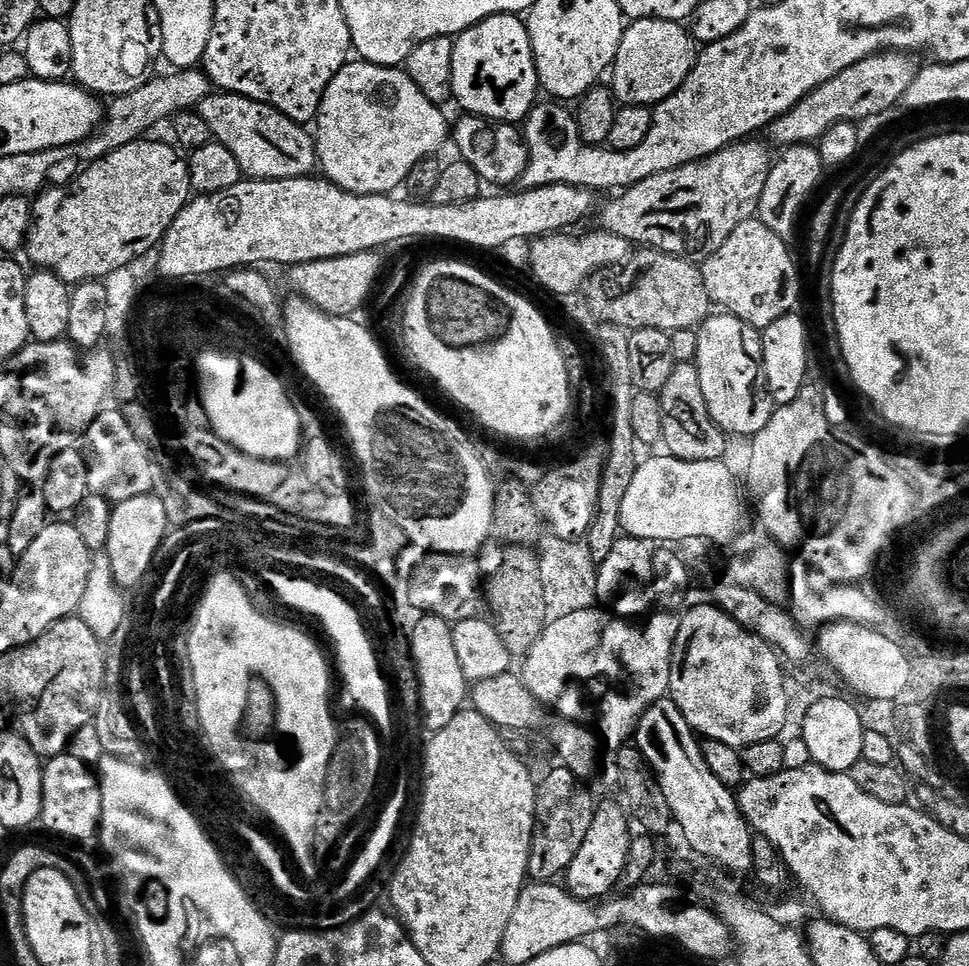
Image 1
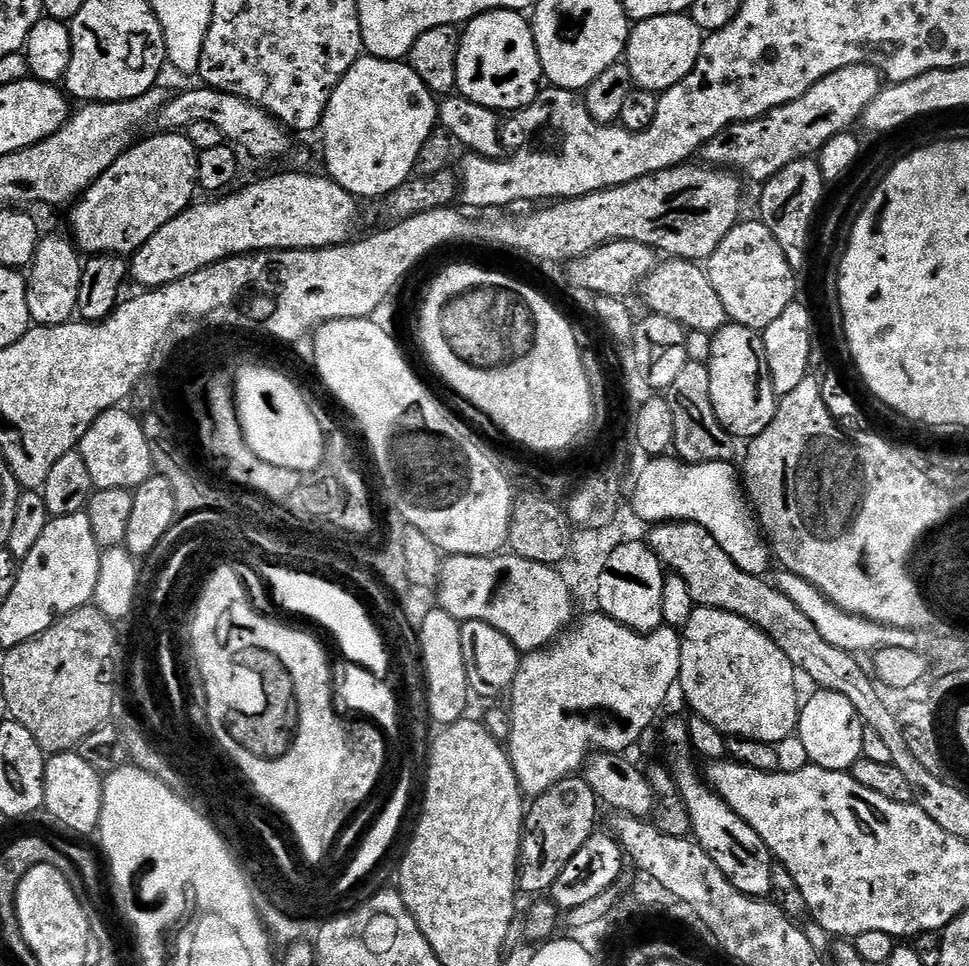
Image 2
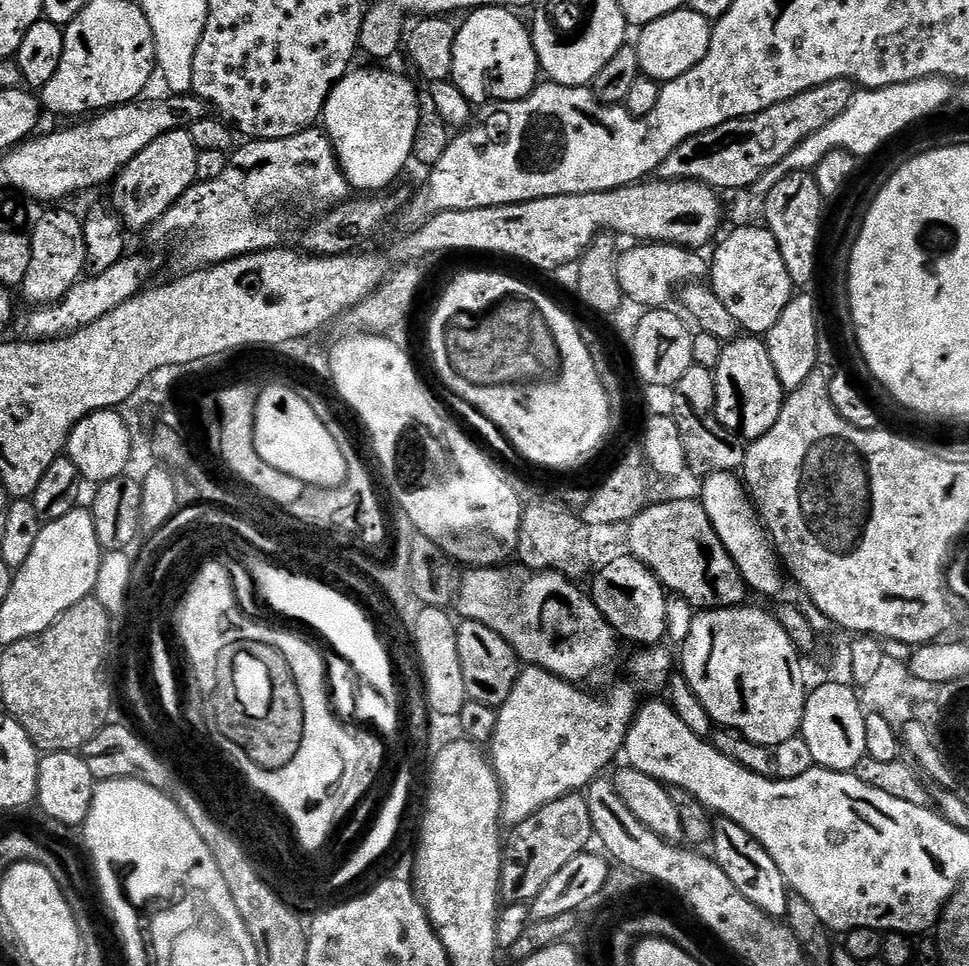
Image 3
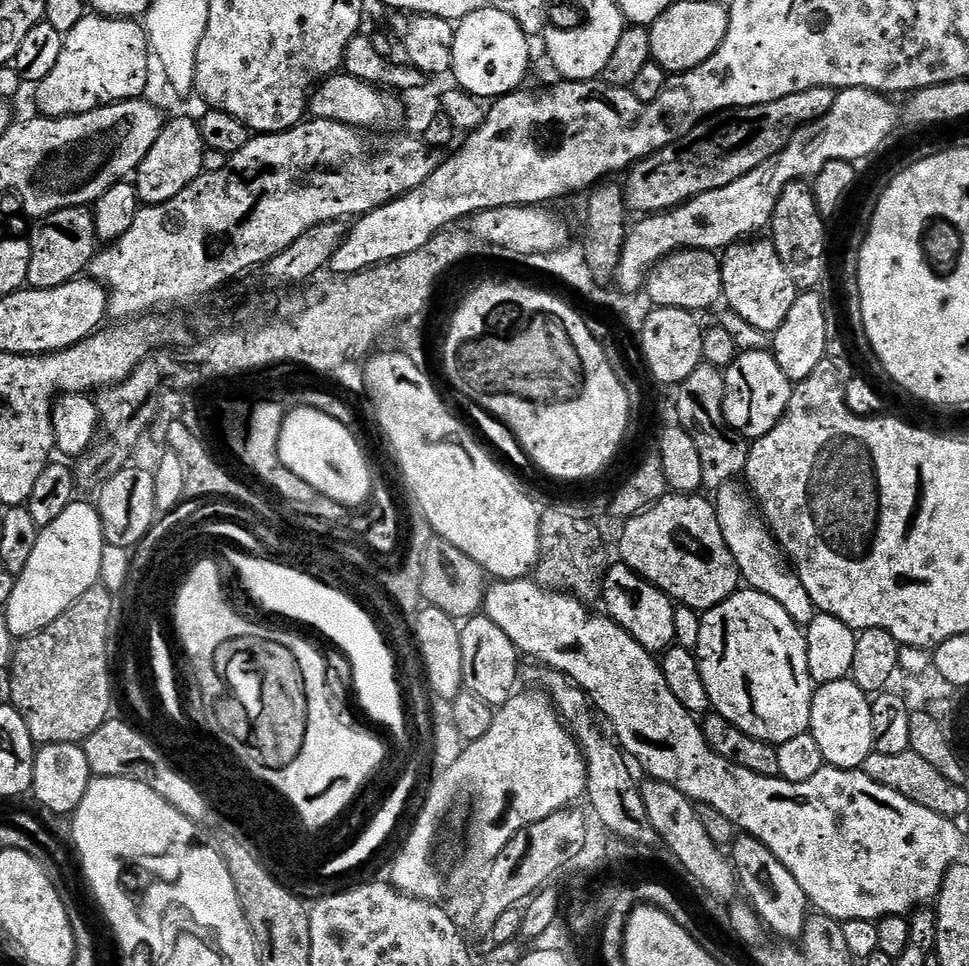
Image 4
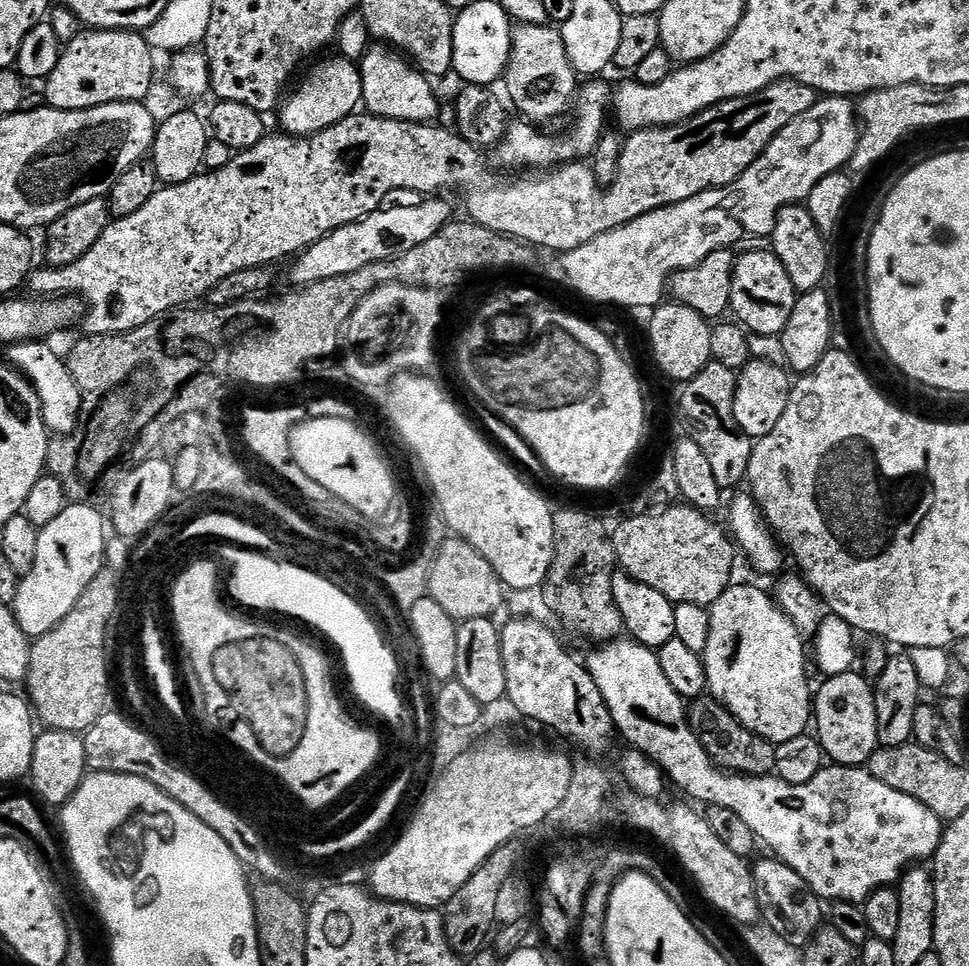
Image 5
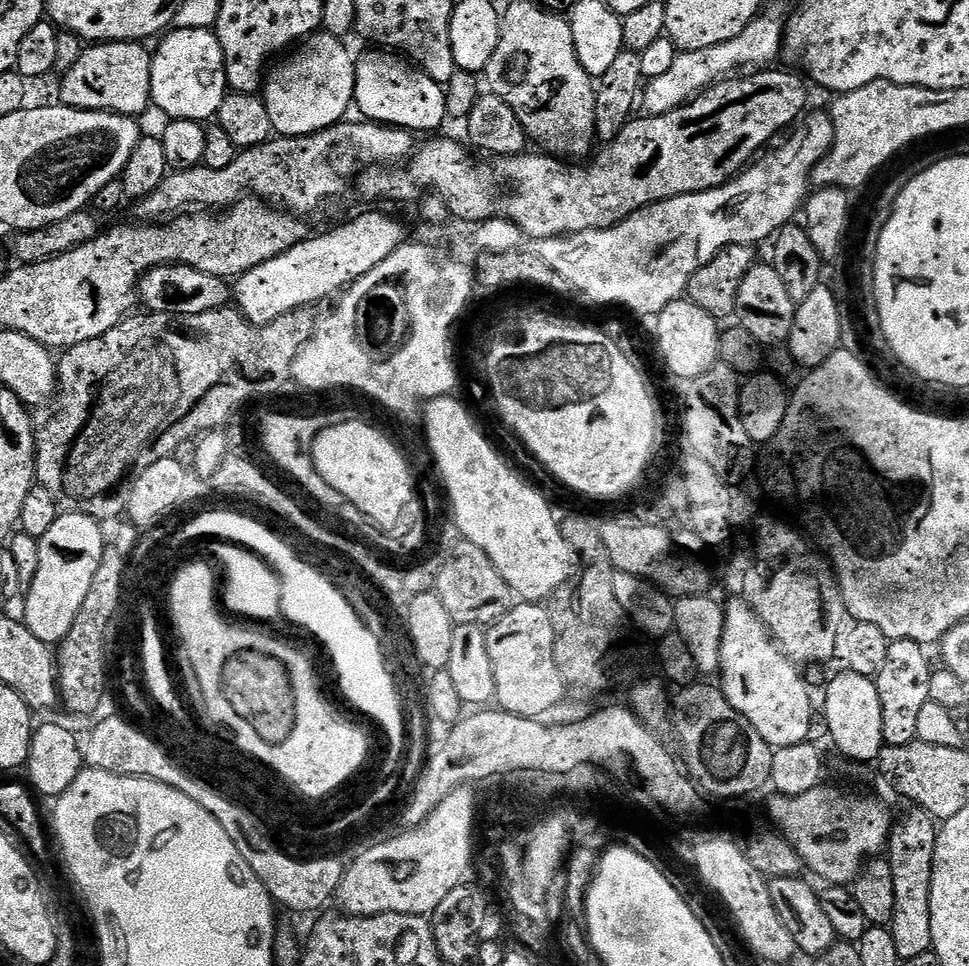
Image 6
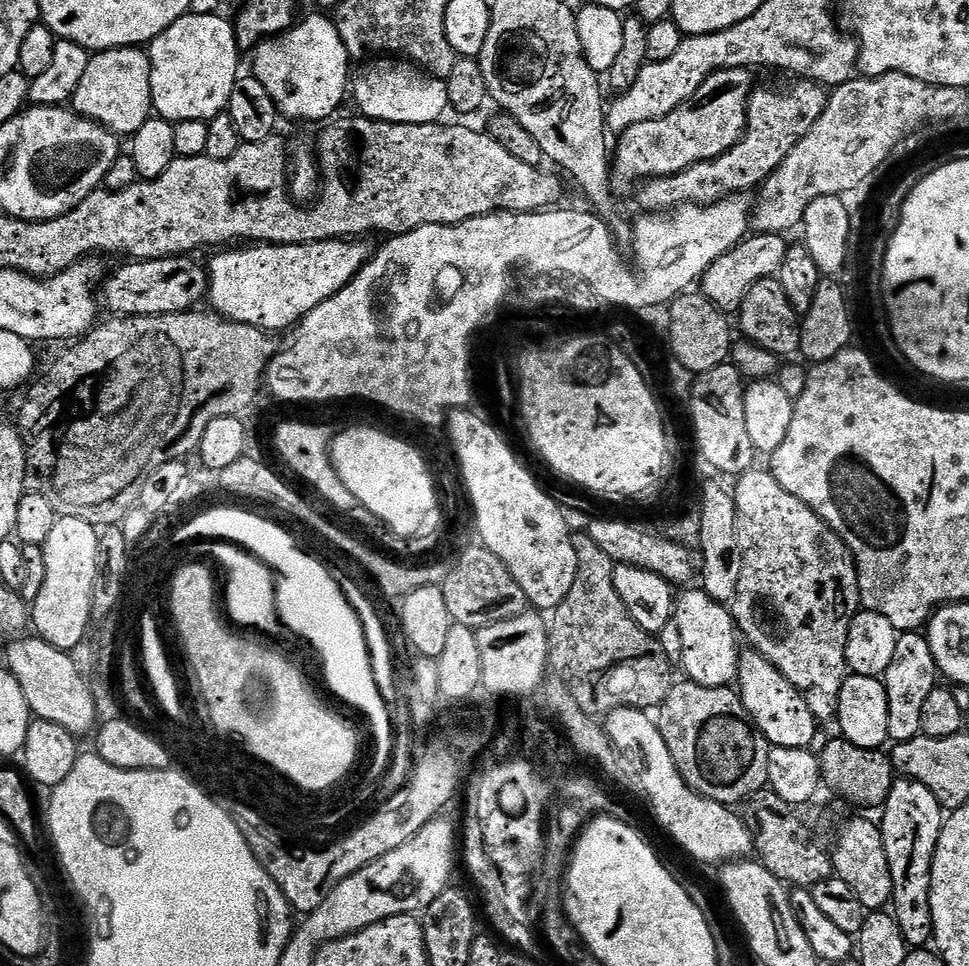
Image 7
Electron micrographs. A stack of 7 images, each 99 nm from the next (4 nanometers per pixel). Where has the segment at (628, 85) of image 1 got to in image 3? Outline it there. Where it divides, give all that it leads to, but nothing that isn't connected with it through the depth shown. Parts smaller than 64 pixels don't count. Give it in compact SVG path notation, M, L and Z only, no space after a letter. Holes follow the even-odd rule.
M687 6L643 25L639 29L640 37L634 41L641 73L661 82L682 78L686 70L694 70L694 66L706 58L713 27L713 21L702 18L702 14L694 14Z

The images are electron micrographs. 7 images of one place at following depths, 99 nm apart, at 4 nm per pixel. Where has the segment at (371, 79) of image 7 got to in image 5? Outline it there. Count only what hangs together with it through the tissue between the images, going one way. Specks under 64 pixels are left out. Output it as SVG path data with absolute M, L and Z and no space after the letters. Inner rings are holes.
M382 42L373 43L358 67L363 82L362 102L371 115L416 123L429 123L437 117L440 101L433 83L391 47Z

